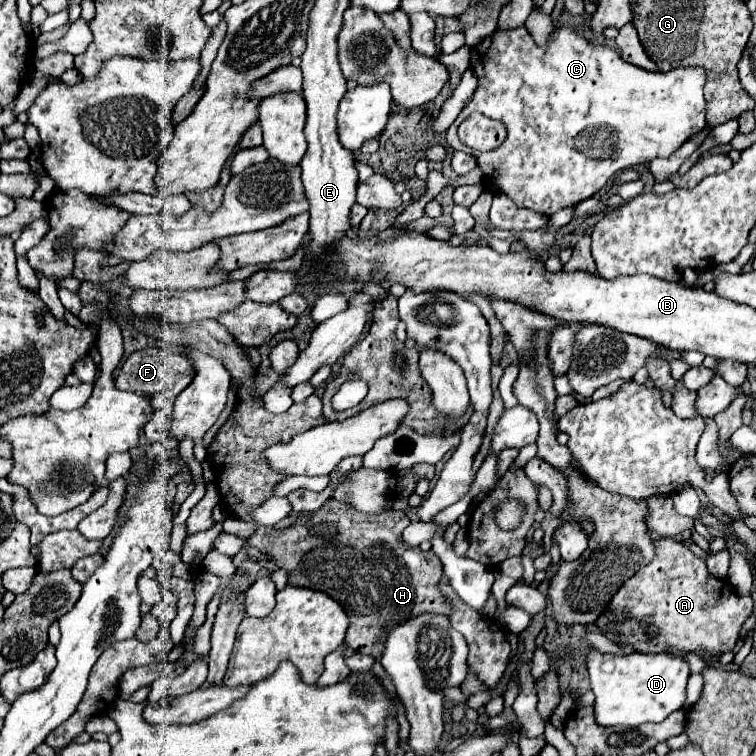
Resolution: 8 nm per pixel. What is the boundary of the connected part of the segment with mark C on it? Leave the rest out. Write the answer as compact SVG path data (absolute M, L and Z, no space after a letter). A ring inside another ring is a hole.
M526 27L512 29L512 31L495 31L490 36L482 39L476 47L472 47L472 69L474 69L474 73L478 77L478 89L476 89L470 105L466 105L466 109L458 115L454 125L446 131L446 141L454 151L464 151L464 153L470 153L470 155L474 155L478 159L478 167L484 171L484 177L486 177L484 183L492 185L492 189L496 189L496 193L504 191L508 197L514 199L514 203L518 207L528 207L528 209L532 209L532 211L536 211L540 215L546 215L546 217L554 215L560 209L578 205L580 201L592 197L596 191L600 191L608 183L608 179L612 179L616 173L620 173L620 171L624 171L628 167L634 167L634 165L640 165L640 163L650 163L656 157L670 157L682 143L686 143L690 137L694 137L696 133L700 133L706 127L706 101L704 101L704 95L702 95L702 79L706 75L704 75L702 67L686 67L686 69L678 67L678 69L672 69L668 73L644 71L644 69L640 69L640 67L636 67L632 63L626 63L612 47L608 47L608 45L592 45L584 37L576 35L576 31L572 27L556 29L556 33L552 35L552 39L548 41L546 47L538 47L532 41L532 37L526 31ZM474 109L478 113L484 113L490 119L504 121L504 125L508 129L508 137L502 143L502 147L496 147L492 151L476 151L476 149L470 149L468 145L460 143L460 139L456 135L456 129Z

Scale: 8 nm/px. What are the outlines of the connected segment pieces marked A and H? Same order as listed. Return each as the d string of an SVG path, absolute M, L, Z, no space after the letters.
M662 537L662 539L656 539L654 545L656 545L654 559L618 589L618 593L612 597L608 609L602 613L602 617L598 617L596 625L602 631L622 633L620 643L632 645L640 653L696 651L700 655L706 653L706 655L718 657L724 651L732 651L734 643L740 637L740 629L742 629L744 621L748 619L748 615L754 609L752 597L740 597L728 581L712 577L704 565L704 561L700 561L680 541L676 541L672 537Z
M328 499L314 513L298 513L296 521L286 529L264 527L256 523L256 531L250 535L248 543L258 551L266 553L274 563L288 571L288 585L308 587L330 595L334 601L342 605L350 619L350 627L346 631L346 643L360 653L368 653L372 657L380 657L382 653L382 629L396 625L398 621L406 621L418 613L444 613L450 615L454 605L448 597L442 595L442 563L434 551L420 551L420 547L412 547L404 543L402 531L408 527L410 519L404 511L382 511L374 515L366 515L354 509L350 503Z

